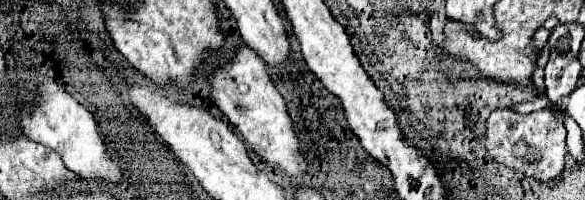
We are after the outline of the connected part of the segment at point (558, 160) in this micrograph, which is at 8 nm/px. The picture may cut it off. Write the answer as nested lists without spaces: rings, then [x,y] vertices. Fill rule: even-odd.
[[[497,109],[487,119],[485,147],[487,147],[487,155],[493,157],[493,161],[503,163],[515,171],[521,171],[523,175],[531,175],[535,179],[549,183],[549,181],[561,177],[563,165],[565,165],[565,153],[567,153],[567,149],[565,149],[565,125],[561,119],[557,119],[553,115],[551,109],[541,109],[541,111],[529,113],[529,115],[521,115],[521,113],[515,113],[511,109]],[[519,141],[527,143],[527,147],[537,151],[541,155],[541,159],[539,161],[521,161],[519,157],[515,157],[513,147]]]

